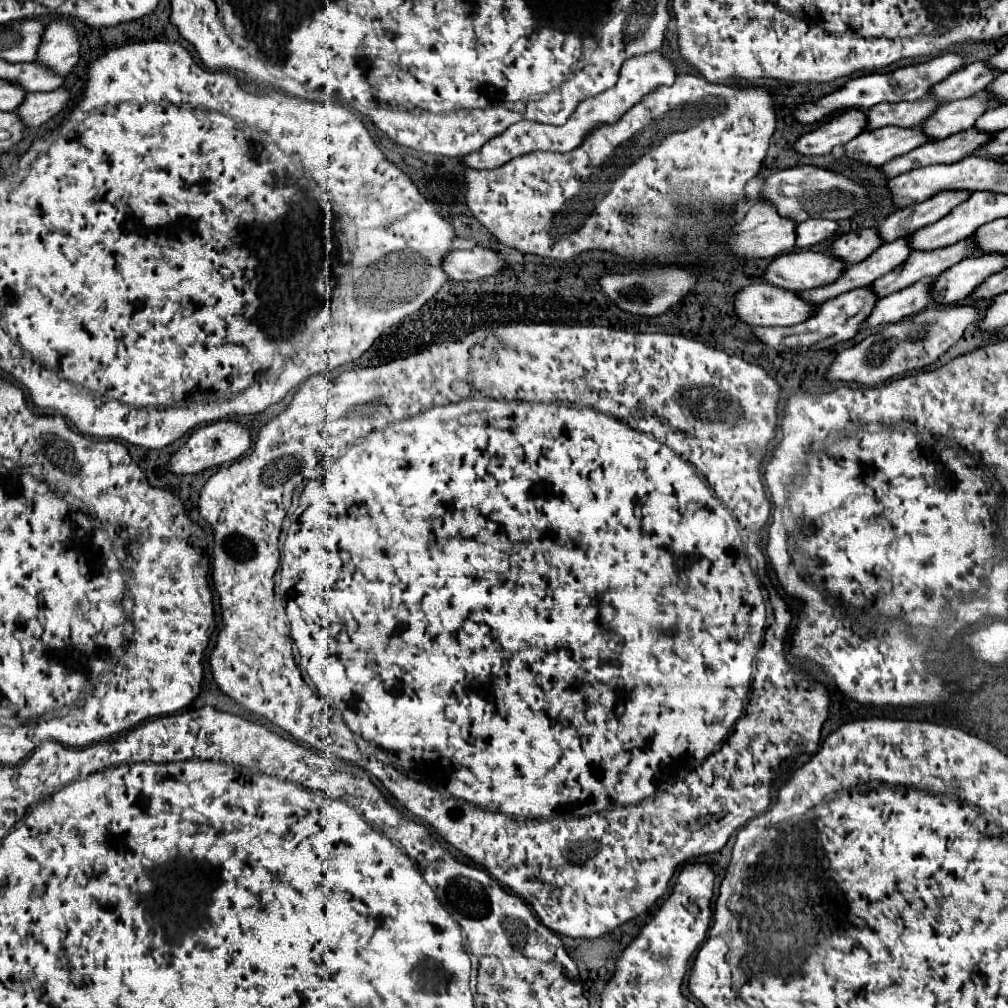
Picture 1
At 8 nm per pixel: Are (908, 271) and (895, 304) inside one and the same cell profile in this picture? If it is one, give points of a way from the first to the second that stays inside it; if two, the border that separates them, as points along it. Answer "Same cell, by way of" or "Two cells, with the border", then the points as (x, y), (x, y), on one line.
Two cells, with the border (878, 299), (882, 300), (882, 297), (890, 296), (890, 293), (910, 288), (910, 285), (915, 285), (918, 281), (925, 280), (926, 277), (935, 278)

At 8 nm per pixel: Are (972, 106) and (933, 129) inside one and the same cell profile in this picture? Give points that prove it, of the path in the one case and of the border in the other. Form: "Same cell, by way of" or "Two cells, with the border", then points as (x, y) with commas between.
Same cell, by way of (937, 129)

